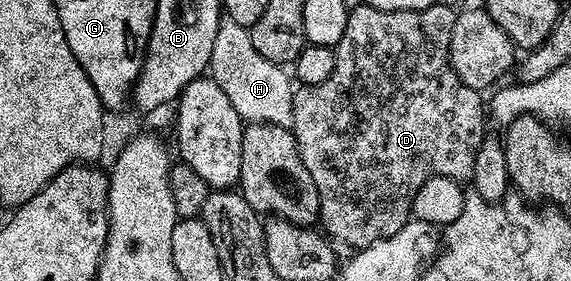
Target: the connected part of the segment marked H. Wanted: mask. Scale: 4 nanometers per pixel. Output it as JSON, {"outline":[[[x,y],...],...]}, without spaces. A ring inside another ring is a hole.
{"outline":[[[220,18],[217,37],[213,40],[211,54],[210,78],[221,85],[225,97],[229,97],[233,109],[247,123],[272,123],[278,127],[291,127],[293,117],[293,79],[287,75],[280,64],[265,61],[257,49],[253,49],[253,41],[248,28],[237,25],[237,21]]]}

